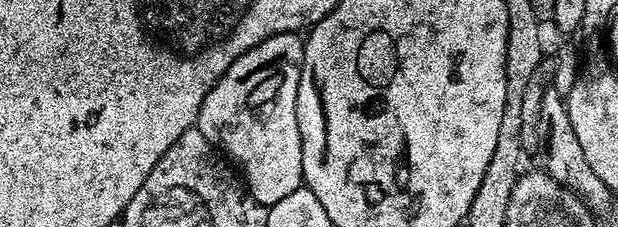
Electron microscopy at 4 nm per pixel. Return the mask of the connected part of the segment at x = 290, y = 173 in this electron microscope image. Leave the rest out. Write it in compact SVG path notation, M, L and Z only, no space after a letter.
M282 33L245 51L205 95L199 112L197 128L201 135L238 166L247 192L268 207L281 203L285 195L293 195L303 185L301 131L295 110L303 42L299 33Z

